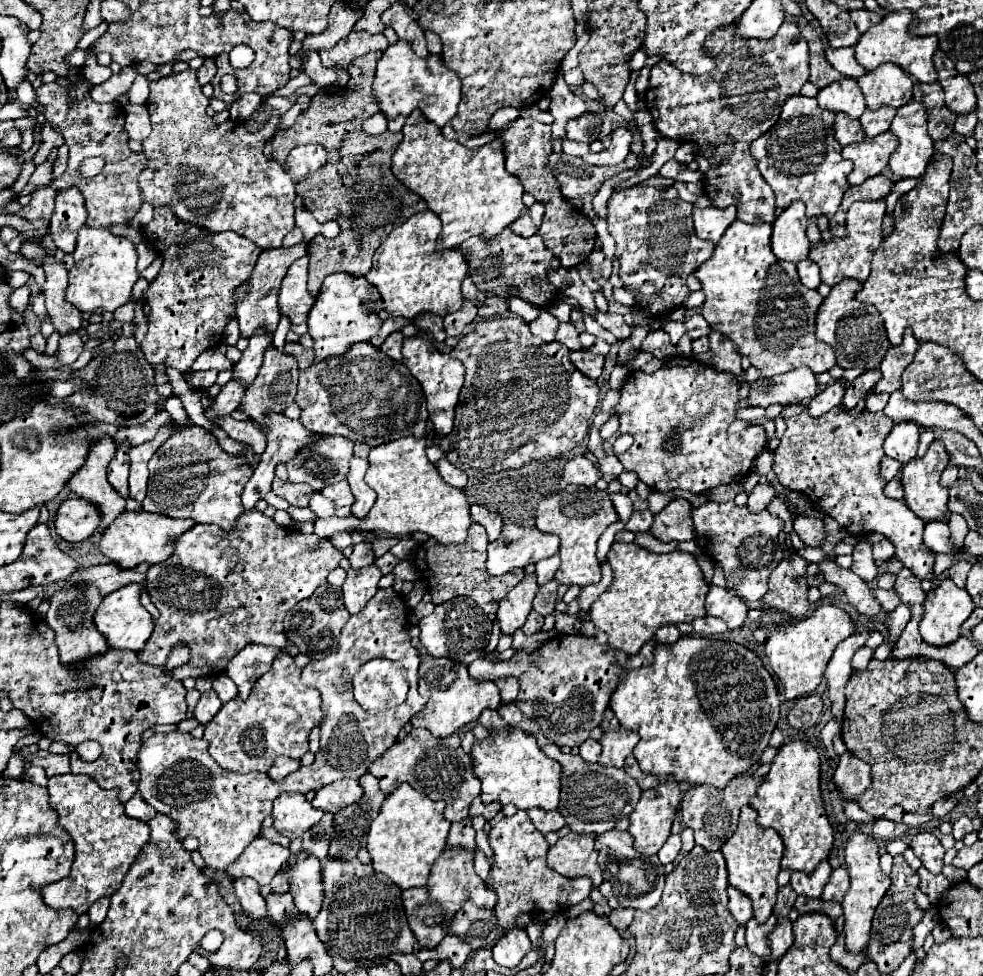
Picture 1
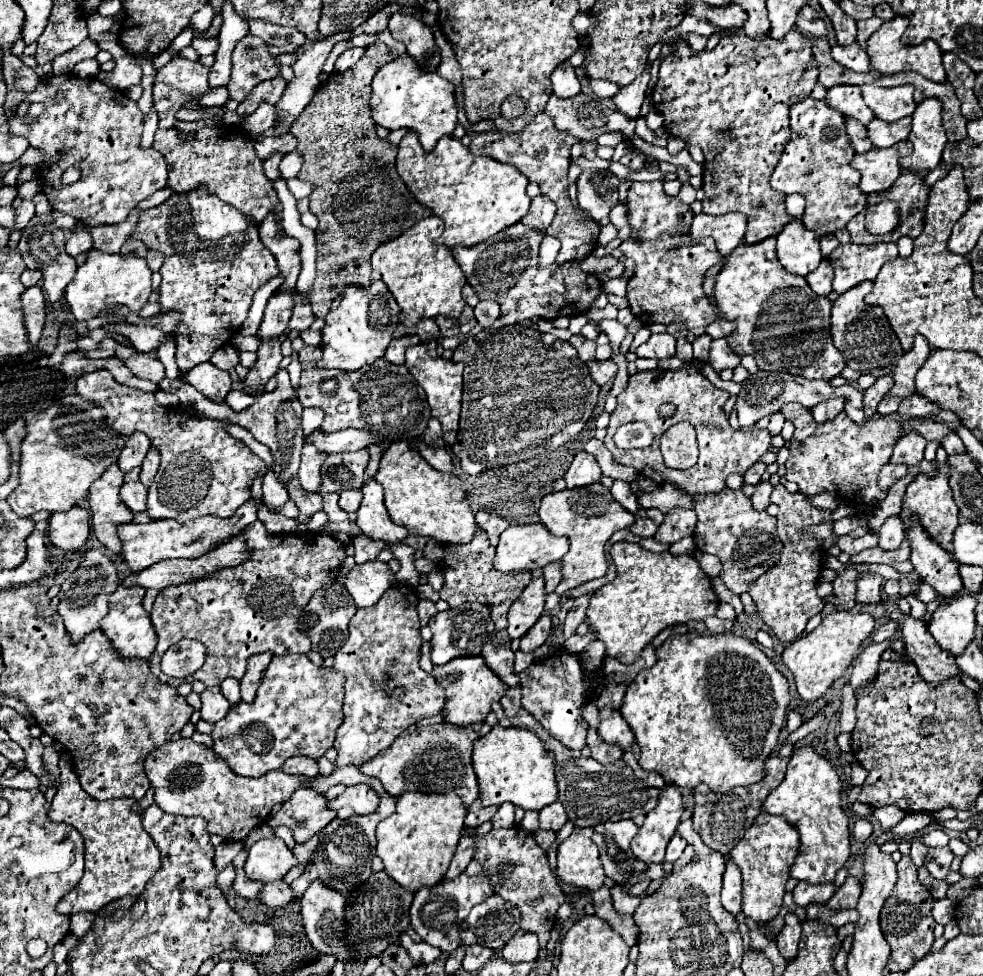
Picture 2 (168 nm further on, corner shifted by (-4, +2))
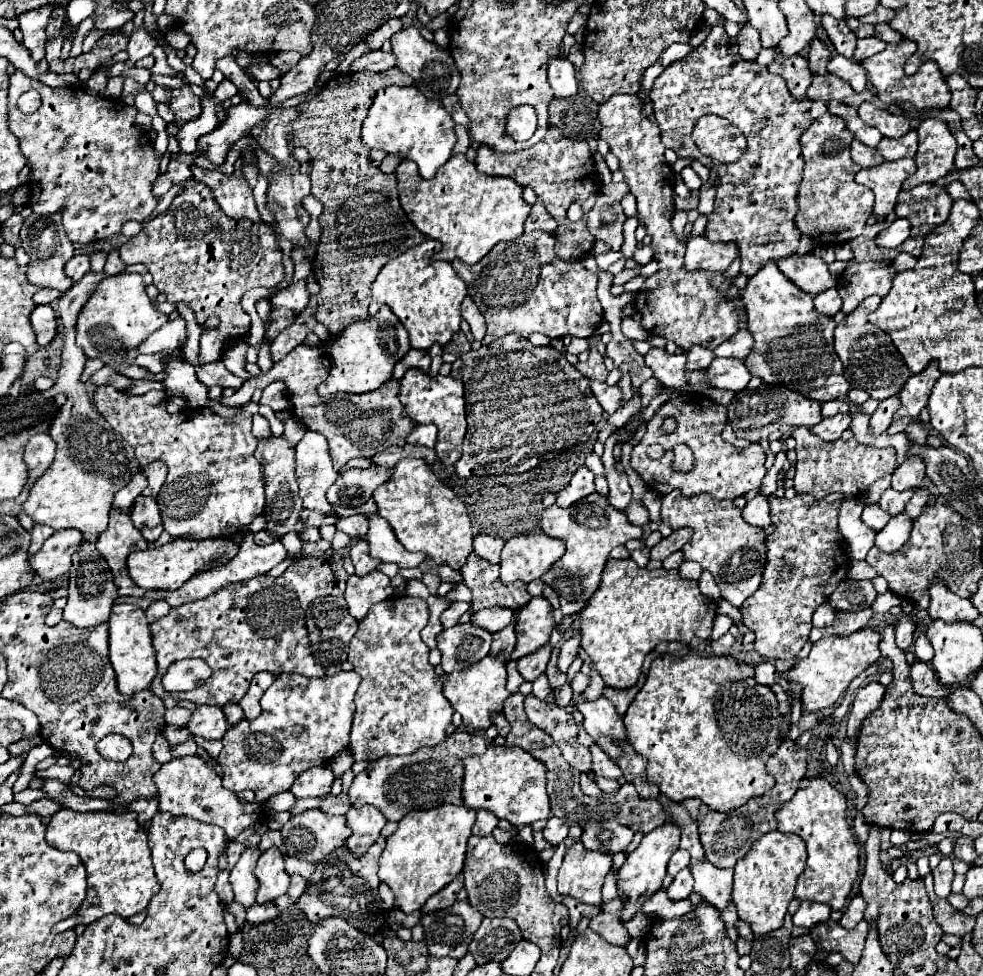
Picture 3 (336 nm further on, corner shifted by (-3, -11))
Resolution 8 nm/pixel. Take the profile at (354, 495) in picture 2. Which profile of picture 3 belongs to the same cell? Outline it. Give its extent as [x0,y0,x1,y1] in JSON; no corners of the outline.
[335,515,369,537]

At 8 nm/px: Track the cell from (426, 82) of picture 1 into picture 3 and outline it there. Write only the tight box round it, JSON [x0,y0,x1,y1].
[361,87,457,179]

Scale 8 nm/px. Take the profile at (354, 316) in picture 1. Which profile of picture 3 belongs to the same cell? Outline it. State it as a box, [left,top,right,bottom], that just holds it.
[317,305,411,397]

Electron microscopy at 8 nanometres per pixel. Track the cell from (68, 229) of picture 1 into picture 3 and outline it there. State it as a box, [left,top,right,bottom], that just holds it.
[65,253,89,283]

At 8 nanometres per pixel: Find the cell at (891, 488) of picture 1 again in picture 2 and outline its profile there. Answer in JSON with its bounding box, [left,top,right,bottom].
[868,468,918,531]

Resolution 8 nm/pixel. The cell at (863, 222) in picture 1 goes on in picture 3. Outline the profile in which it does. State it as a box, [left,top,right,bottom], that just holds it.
[837,261,893,315]

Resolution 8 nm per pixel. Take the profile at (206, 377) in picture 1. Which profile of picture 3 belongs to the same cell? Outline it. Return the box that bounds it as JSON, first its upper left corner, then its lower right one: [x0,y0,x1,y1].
[93,385,263,537]

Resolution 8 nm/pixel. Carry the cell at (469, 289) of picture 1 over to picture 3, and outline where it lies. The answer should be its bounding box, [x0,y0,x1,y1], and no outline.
[461,297,485,341]

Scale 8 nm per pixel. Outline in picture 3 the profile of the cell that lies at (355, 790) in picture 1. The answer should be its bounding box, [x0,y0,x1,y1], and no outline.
[347,807,387,857]

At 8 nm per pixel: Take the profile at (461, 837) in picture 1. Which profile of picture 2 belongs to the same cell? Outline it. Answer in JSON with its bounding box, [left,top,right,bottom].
[446,832,476,878]

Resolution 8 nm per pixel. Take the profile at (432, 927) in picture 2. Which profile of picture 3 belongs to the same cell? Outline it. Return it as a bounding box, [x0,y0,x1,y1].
[421,901,483,957]

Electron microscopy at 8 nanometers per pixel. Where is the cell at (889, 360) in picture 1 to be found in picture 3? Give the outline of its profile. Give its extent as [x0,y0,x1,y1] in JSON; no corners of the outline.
[895,361,941,419]

